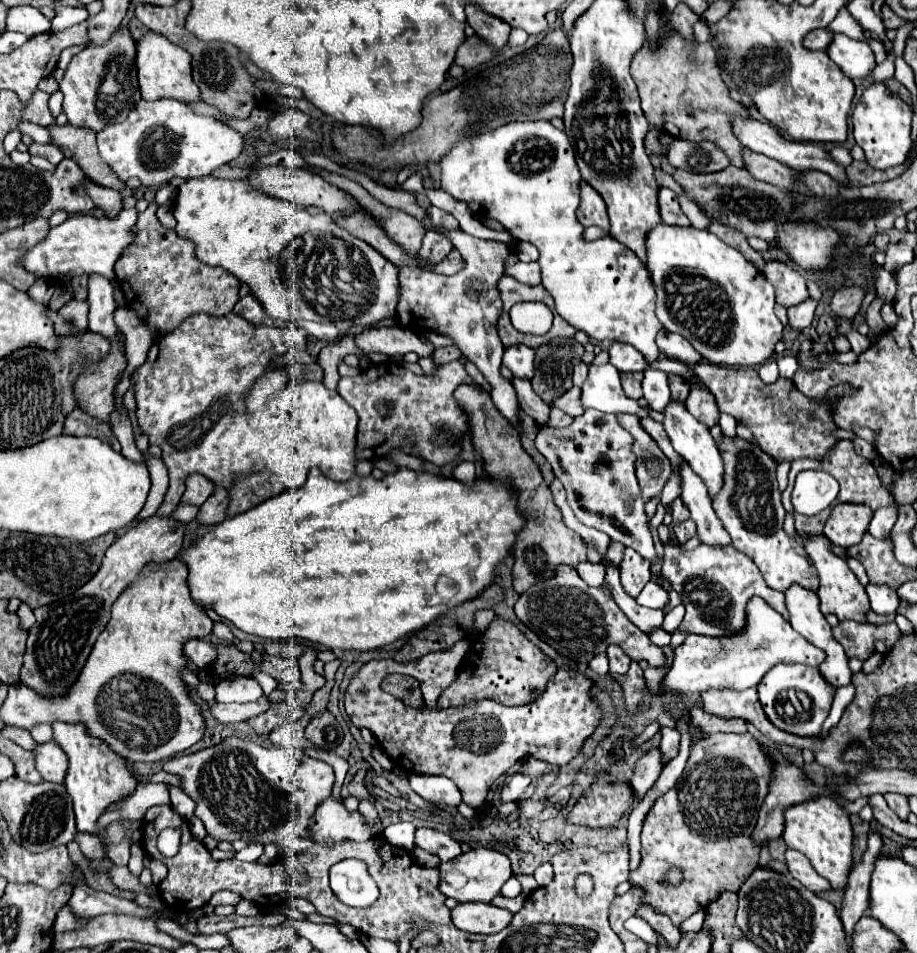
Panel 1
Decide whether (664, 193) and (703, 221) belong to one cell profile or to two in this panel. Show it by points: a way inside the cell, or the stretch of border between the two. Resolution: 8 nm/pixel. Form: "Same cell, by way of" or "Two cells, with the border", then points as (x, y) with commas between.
Two cells, with the border (678, 196), (678, 201), (681, 206), (681, 209), (683, 210), (683, 213), (687, 216), (688, 220), (690, 220), (690, 225)

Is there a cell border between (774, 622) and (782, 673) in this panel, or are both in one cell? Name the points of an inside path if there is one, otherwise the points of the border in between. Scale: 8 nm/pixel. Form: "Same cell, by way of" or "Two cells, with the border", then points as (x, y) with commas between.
Two cells, with the border (758, 687), (765, 674), (768, 674), (769, 670), (772, 670), (777, 664), (798, 664), (806, 667), (818, 667)

